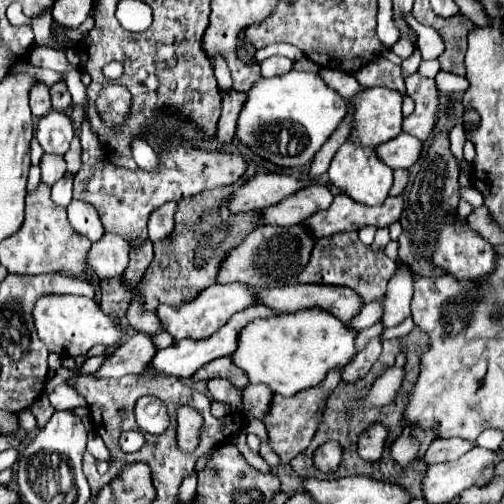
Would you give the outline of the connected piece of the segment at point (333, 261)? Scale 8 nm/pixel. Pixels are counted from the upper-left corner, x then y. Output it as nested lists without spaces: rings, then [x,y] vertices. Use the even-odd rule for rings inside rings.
[[[342,231],[316,241],[312,257],[298,274],[298,282],[344,285],[356,289],[364,301],[374,301],[386,293],[386,283],[396,273],[396,269],[398,263],[386,257],[384,249],[364,245],[356,231]]]

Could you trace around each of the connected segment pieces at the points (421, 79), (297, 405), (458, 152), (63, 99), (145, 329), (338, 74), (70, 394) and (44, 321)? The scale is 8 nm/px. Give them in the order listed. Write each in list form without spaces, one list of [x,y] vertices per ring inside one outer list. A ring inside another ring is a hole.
[[[420,73],[408,75],[404,79],[406,93],[414,99],[416,109],[410,117],[404,119],[404,131],[418,137],[420,141],[426,141],[430,137],[430,131],[434,131],[438,113],[440,113],[440,91],[436,87],[434,79],[428,79]]]
[[[342,369],[328,373],[326,381],[322,381],[322,385],[316,385],[314,389],[304,389],[302,393],[296,393],[294,397],[282,397],[282,395],[274,393],[268,413],[262,417],[262,423],[268,431],[268,445],[282,459],[282,463],[290,463],[298,453],[302,453],[308,447],[308,443],[312,441],[316,427],[322,419],[322,409],[326,405],[326,399],[332,393],[332,389],[338,385],[340,377],[342,377]]]
[[[455,126],[450,132],[449,139],[451,152],[460,166],[461,161],[464,159],[463,147],[466,141],[463,126]]]
[[[64,81],[54,83],[50,87],[50,93],[52,93],[52,109],[56,109],[56,111],[64,111],[72,103],[72,97],[70,97]]]
[[[130,311],[130,313],[128,313],[128,323],[130,323],[136,331],[142,331],[142,333],[148,333],[148,335],[164,333],[164,327],[162,327],[162,323],[158,321],[156,313]]]
[[[322,69],[320,75],[342,97],[344,97],[344,93],[360,93],[365,89],[354,79],[352,73],[342,73],[342,71],[336,71],[336,69]]]
[[[62,384],[56,387],[48,398],[55,410],[72,409],[80,406],[87,407],[85,399],[76,393],[75,389],[68,384]]]
[[[42,295],[32,309],[38,337],[52,353],[60,357],[78,357],[88,353],[94,345],[116,347],[120,339],[120,323],[102,313],[98,303],[82,295]]]

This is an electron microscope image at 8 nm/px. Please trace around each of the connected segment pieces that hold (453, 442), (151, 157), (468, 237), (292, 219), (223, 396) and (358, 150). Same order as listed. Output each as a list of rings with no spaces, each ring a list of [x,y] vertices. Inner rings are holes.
[[[452,437],[452,439],[436,439],[430,449],[424,453],[424,459],[432,465],[432,463],[442,463],[442,461],[454,461],[458,457],[462,457],[464,453],[468,453],[476,443],[474,441],[464,441],[460,437]]]
[[[132,139],[130,141],[130,149],[132,149],[132,157],[136,161],[136,165],[140,169],[146,169],[146,171],[152,171],[158,167],[158,157],[156,157],[156,151],[142,139]]]
[[[450,223],[438,235],[436,263],[456,277],[482,277],[494,269],[494,249],[468,225]]]
[[[310,185],[302,189],[302,193],[294,193],[294,197],[286,197],[286,201],[274,205],[274,209],[260,211],[266,225],[282,225],[290,227],[302,223],[314,213],[328,209],[332,203],[332,193],[326,185]]]
[[[208,379],[206,387],[214,401],[230,405],[230,409],[234,413],[242,411],[242,393],[238,389],[234,389],[234,385],[230,385],[228,381],[222,381],[222,379]]]
[[[346,139],[346,143],[336,151],[332,165],[328,169],[328,175],[330,175],[330,181],[338,189],[342,189],[354,201],[364,203],[364,205],[382,205],[392,187],[392,169],[384,161],[378,159],[374,147],[358,145],[350,139]]]

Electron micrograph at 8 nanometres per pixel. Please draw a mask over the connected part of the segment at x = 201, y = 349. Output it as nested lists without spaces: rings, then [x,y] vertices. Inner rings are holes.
[[[252,305],[250,309],[244,309],[242,313],[236,313],[232,317],[230,323],[226,323],[222,329],[218,329],[214,335],[206,337],[206,339],[182,339],[182,341],[176,341],[172,343],[170,347],[162,349],[156,353],[148,373],[166,373],[166,375],[172,375],[172,377],[178,377],[178,379],[184,379],[184,377],[192,377],[200,367],[204,367],[206,363],[210,363],[212,359],[218,359],[218,357],[224,357],[224,355],[232,355],[238,347],[238,337],[240,337],[240,331],[254,319],[258,317],[272,317],[272,315],[282,315],[280,311],[274,311],[266,305]]]

